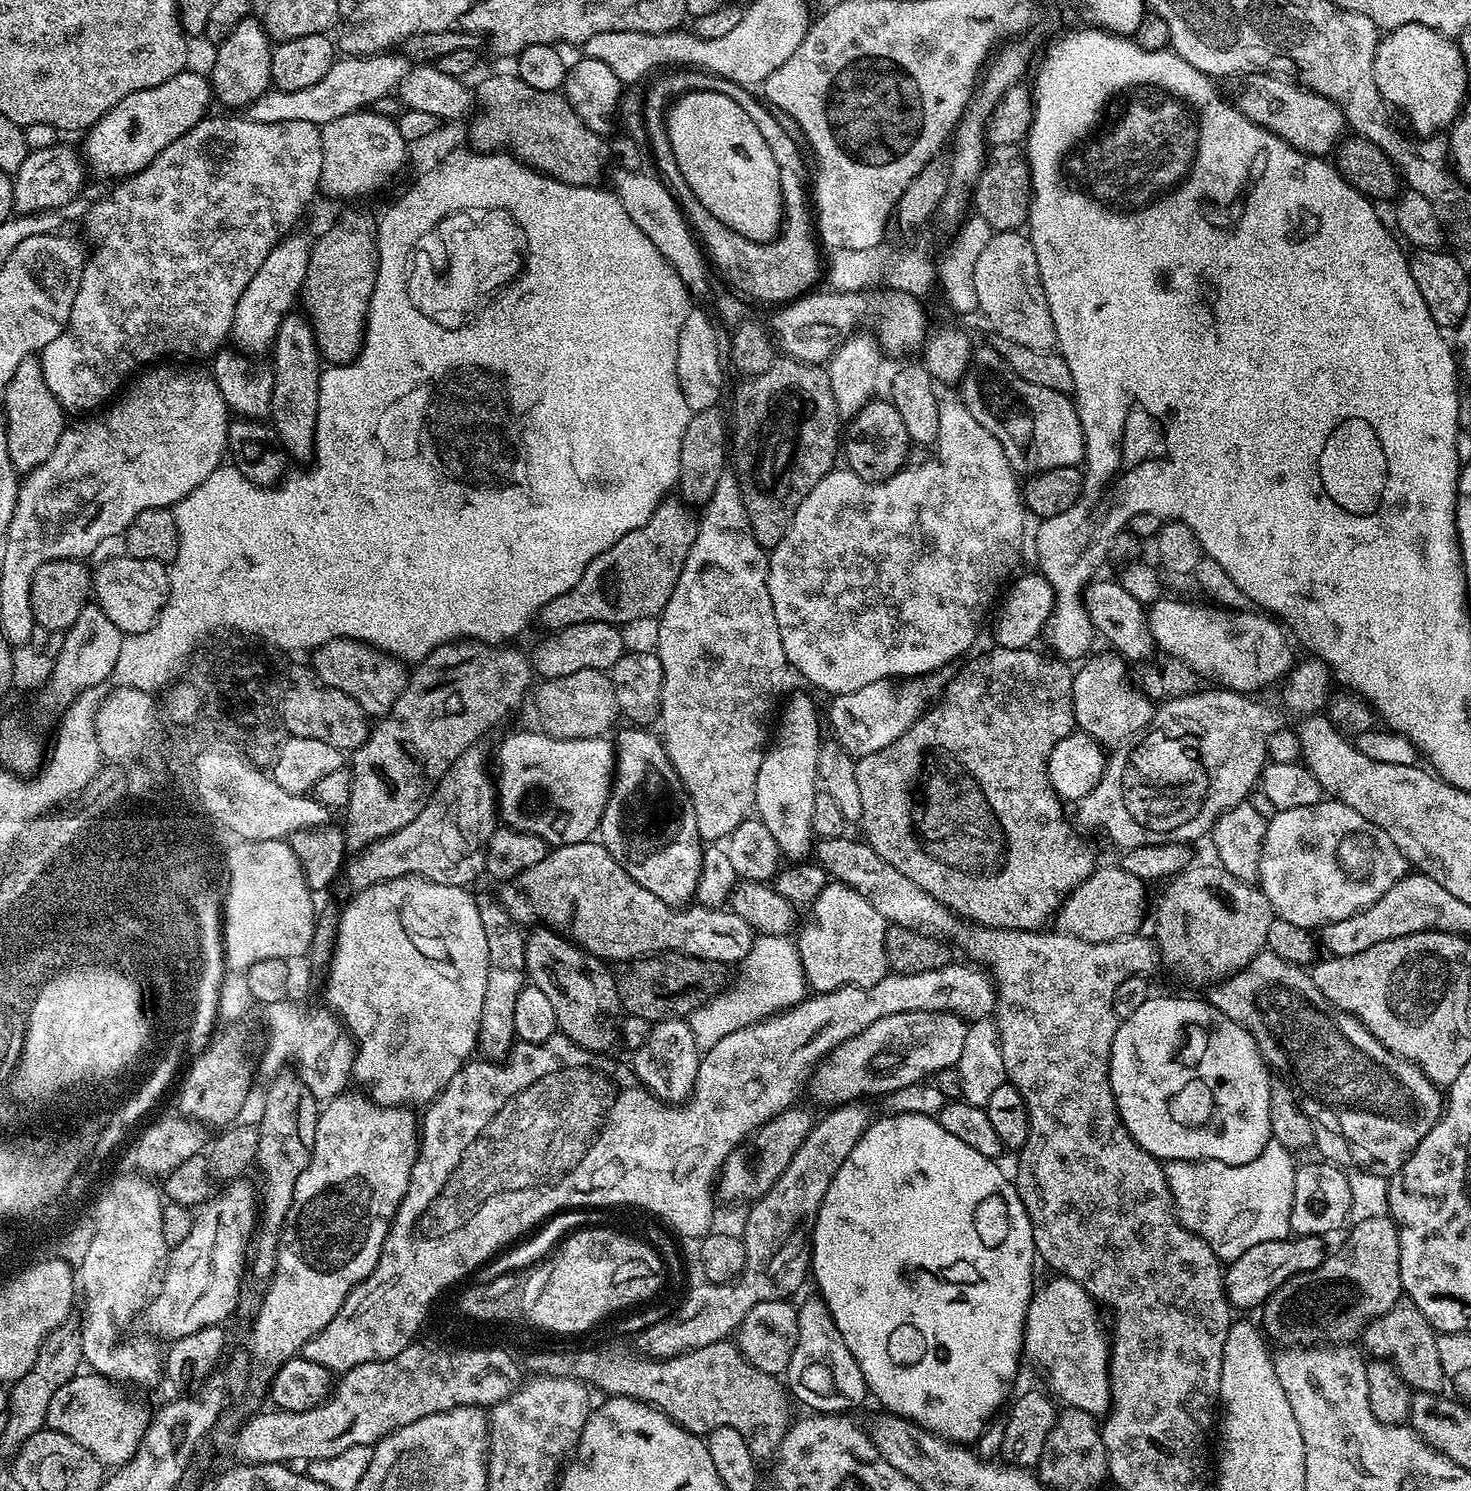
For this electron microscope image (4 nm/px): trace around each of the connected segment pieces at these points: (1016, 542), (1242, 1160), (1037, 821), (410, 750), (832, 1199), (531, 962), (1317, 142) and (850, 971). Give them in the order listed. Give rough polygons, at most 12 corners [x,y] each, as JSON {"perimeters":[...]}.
{"perimeters":[[[991,427],[823,476],[768,557],[789,665],[832,696],[975,642],[1026,509]],[[1207,999],[1119,1021],[1108,1077],[1156,1160],[1254,1162],[1270,1069]],[[977,658],[856,760],[863,839],[988,928],[1097,867],[1048,752],[1073,669]],[[433,648],[350,756],[355,854],[529,695],[529,653]],[[884,1114],[810,1276],[885,1413],[1007,1401],[1038,1257],[1016,1185]],[[543,926],[527,933],[528,980],[557,1029],[611,1051],[622,1009],[609,965]],[[1279,75],[1237,79],[1231,103],[1308,156],[1327,157],[1344,112]],[[828,882],[799,929],[813,993],[889,975],[886,921]]]}

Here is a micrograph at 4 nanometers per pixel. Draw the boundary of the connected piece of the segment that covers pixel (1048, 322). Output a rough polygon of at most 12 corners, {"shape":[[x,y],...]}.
{"shape":[[1023,231],[992,235],[975,263],[979,315],[1046,352],[1054,318]]}

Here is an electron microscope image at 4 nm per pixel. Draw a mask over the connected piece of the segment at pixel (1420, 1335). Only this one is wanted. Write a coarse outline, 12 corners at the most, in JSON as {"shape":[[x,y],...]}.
{"shape":[[1404,1298],[1362,1333],[1416,1392],[1445,1387],[1437,1331]]}

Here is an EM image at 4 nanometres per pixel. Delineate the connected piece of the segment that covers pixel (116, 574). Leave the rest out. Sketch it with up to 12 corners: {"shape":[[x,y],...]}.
{"shape":[[127,554],[95,569],[95,603],[121,634],[154,626],[168,568]]}

